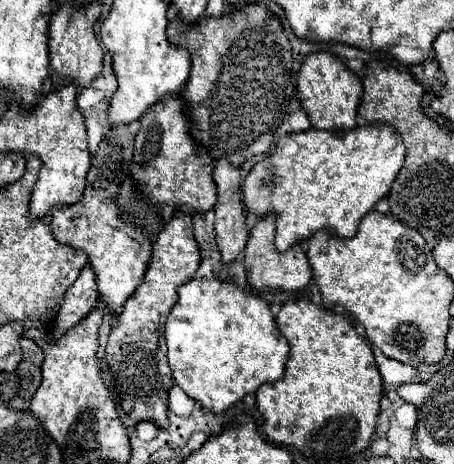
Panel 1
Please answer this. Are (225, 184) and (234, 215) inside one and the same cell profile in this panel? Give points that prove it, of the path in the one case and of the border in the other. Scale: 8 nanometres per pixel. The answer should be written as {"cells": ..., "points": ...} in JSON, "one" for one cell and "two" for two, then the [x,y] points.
{"cells":"one","points":[[230,191]]}

